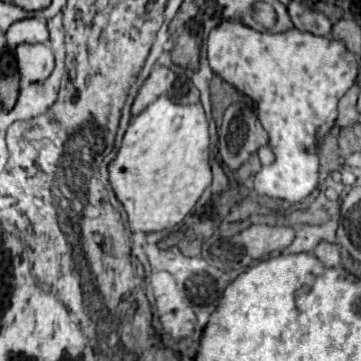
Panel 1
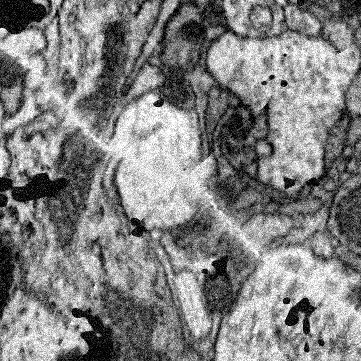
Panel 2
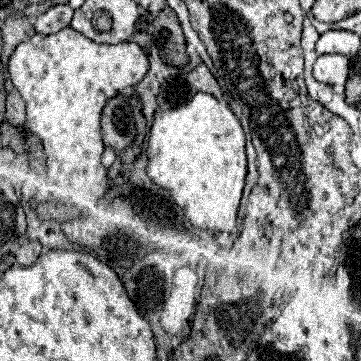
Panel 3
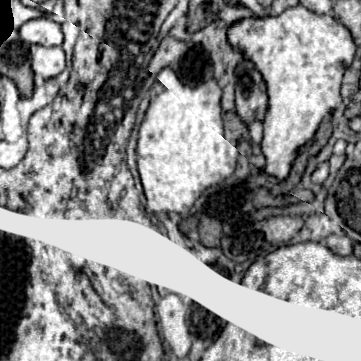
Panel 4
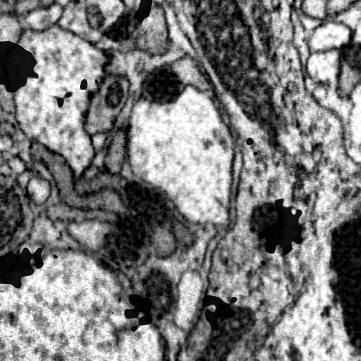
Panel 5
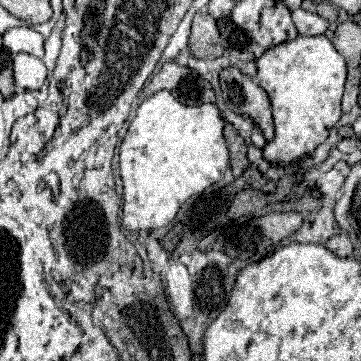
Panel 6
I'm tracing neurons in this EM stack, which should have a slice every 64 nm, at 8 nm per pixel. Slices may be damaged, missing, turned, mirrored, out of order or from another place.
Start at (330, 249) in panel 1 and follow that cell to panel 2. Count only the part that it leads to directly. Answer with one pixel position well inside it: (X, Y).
(320, 243)

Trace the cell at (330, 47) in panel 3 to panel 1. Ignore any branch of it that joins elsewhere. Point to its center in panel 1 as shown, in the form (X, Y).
(29, 31)

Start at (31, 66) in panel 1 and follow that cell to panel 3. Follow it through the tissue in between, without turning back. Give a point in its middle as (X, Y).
(333, 70)

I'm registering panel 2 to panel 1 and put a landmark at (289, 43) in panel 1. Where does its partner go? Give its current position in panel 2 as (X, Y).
(283, 46)

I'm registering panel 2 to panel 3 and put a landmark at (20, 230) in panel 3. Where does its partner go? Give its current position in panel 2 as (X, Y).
(333, 222)

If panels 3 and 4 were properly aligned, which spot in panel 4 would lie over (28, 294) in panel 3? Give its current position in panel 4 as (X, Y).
(339, 283)

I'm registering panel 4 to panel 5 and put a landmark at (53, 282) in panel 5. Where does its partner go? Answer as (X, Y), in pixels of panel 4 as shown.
(320, 270)

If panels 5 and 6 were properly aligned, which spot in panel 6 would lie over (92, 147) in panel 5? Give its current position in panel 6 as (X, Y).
(260, 153)

